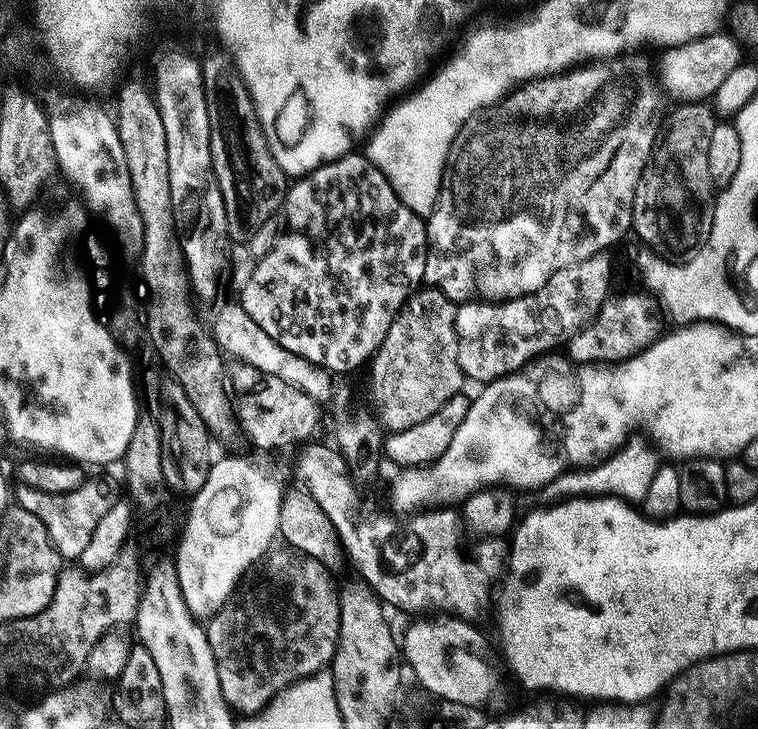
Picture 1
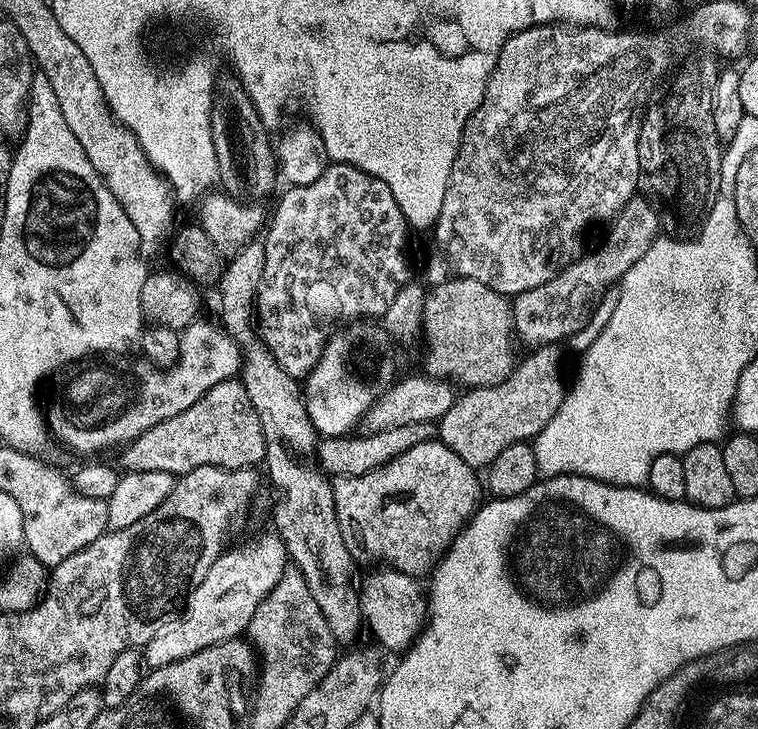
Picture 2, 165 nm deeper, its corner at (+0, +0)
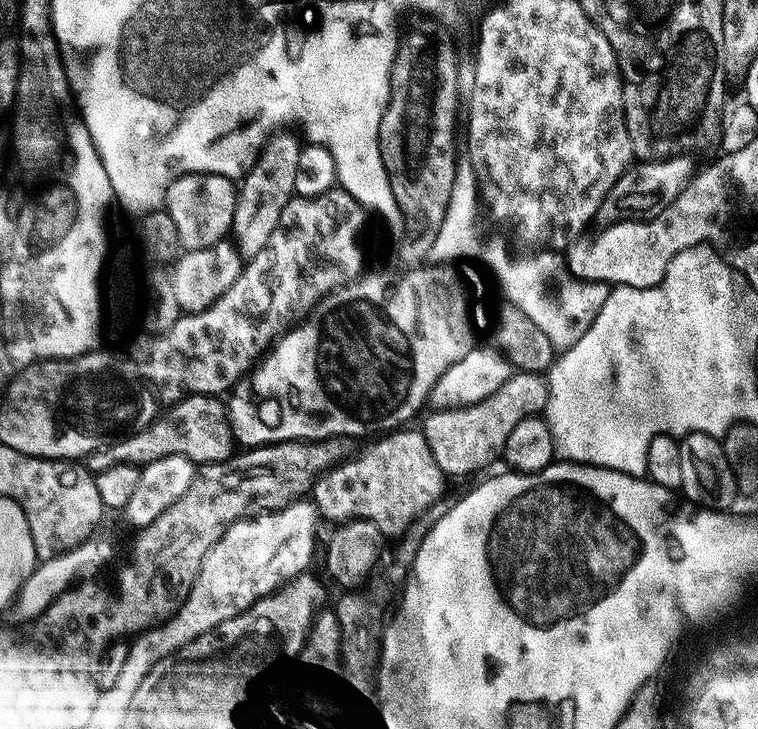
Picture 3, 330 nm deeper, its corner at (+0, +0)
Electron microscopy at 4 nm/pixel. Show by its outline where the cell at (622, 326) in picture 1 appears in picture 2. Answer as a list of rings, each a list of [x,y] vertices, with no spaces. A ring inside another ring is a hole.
[[[543,344],[541,348],[531,349],[524,361],[517,363],[502,382],[497,384],[482,384],[472,386],[468,392],[457,395],[456,401],[446,410],[446,414],[438,422],[438,439],[462,462],[466,462],[470,467],[477,470],[487,469],[488,464],[502,454],[502,450],[511,444],[531,441],[558,414],[558,406],[562,406],[566,391],[566,380],[564,384],[564,356],[560,353],[560,344]]]

